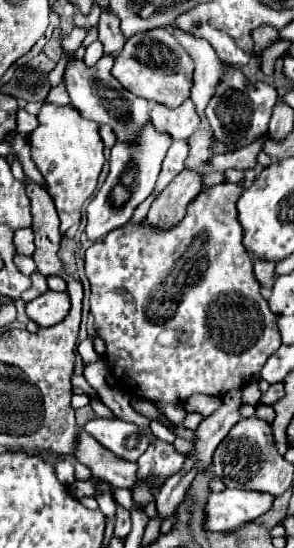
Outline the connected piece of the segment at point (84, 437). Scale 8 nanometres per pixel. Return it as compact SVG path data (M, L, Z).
M79 427L79 443L75 443L75 459L91 469L97 479L109 481L113 487L133 487L137 479L137 463L125 461L105 447L99 447L87 431Z

